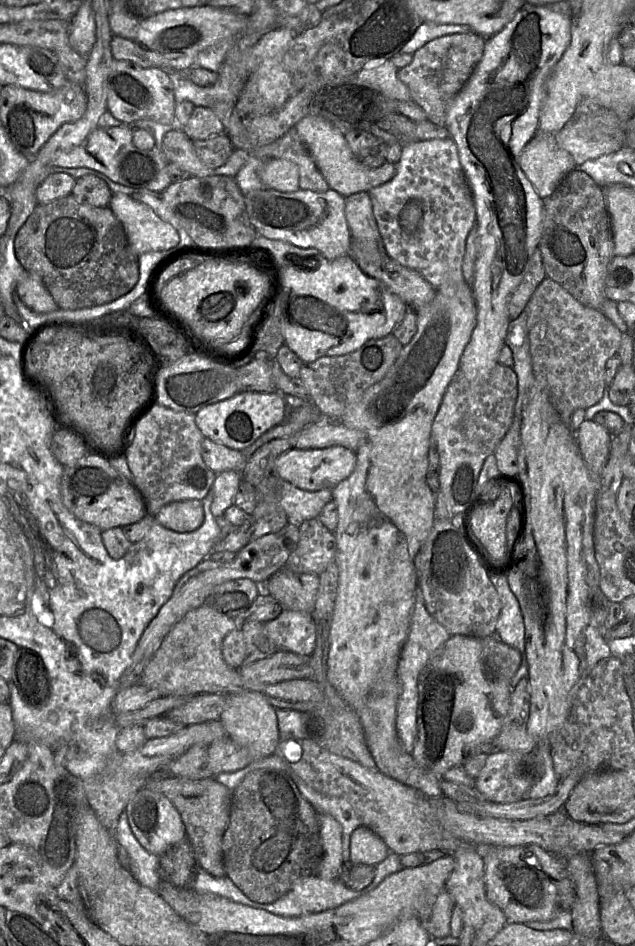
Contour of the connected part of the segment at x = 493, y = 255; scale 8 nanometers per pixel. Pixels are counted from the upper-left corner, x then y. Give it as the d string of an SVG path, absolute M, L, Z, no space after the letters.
M524 1L501 31L486 39L482 59L447 111L446 127L458 148L476 208L474 228L478 237L478 252L472 288L477 305L477 323L454 377L455 380L465 380L468 388L475 388L485 381L497 364L508 335L510 297L528 272L533 253L539 246L544 219L543 199L521 169L519 156L539 128L546 99L546 81L570 40L570 14L552 5L533 5Z

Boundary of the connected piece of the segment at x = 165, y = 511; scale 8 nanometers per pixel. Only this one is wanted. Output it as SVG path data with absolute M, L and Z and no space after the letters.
M185 500L169 503L154 516L164 528L177 532L192 532L204 520L203 505L200 500Z

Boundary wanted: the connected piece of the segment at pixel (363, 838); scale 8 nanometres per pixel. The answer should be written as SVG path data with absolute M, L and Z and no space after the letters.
M358 826L351 834L350 862L376 866L390 853L384 840L367 826Z

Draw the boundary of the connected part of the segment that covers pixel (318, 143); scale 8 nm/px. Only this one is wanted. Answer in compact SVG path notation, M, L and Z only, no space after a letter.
M306 115L294 126L294 129L307 146L329 187L345 197L358 192L369 192L389 181L396 173L396 165L393 163L387 162L375 168L366 166L352 152L344 132L319 116Z

